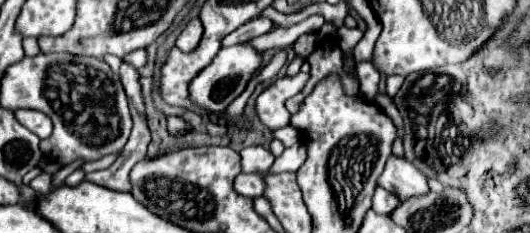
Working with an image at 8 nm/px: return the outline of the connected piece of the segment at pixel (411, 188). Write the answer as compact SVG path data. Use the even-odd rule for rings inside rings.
M390 156L384 172L380 174L378 186L396 192L402 200L416 196L416 194L426 194L430 188L426 184L426 176L406 158Z

